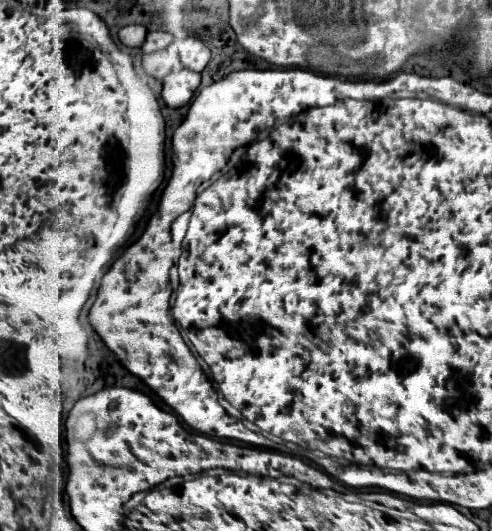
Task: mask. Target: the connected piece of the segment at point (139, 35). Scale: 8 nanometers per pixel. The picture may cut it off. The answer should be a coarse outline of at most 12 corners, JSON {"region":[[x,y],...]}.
{"region":[[137,24],[119,30],[119,40],[131,48],[141,46],[147,28]]}

